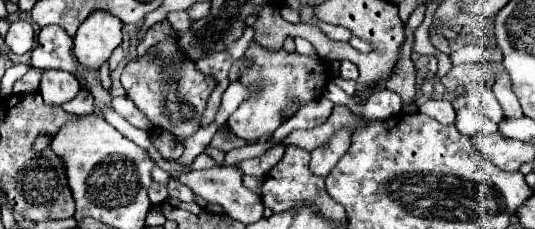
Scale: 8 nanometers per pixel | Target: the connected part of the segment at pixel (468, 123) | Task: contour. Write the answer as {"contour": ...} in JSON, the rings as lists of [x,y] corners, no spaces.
{"contour":[[[459,108],[457,110],[457,118],[455,118],[455,126],[467,134],[467,136],[475,136],[479,132],[483,132],[483,128],[487,126],[487,118],[483,118],[481,114],[473,112],[471,108]]]}

